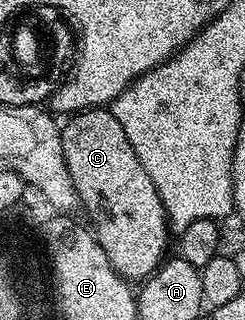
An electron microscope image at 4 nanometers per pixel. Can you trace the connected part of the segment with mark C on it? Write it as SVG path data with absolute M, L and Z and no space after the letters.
M91 109L71 114L62 127L62 148L81 210L86 210L86 215L90 218L89 226L98 239L98 244L104 249L108 261L127 281L149 279L164 261L167 254L166 242L172 239L172 232L166 222L166 210L160 201L160 193L156 193L152 177L148 177L144 165L140 165L136 149L132 149L128 137L124 137L120 121L116 121L109 109Z

